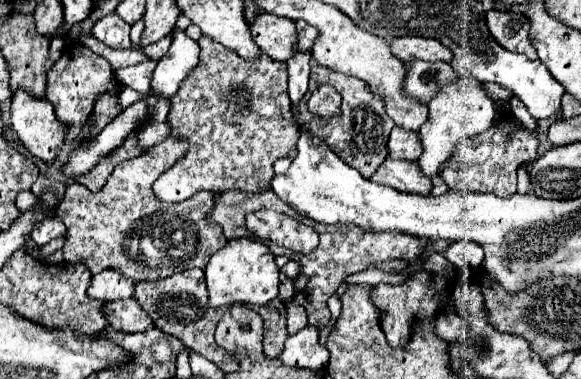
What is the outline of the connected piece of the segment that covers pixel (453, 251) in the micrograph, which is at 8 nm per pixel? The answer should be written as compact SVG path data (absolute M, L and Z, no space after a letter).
M469 240L453 242L441 254L459 271L464 271L468 268L475 270L480 267L484 259L483 248L479 244L475 244L475 242L469 242Z

